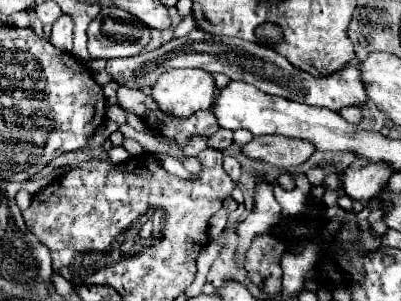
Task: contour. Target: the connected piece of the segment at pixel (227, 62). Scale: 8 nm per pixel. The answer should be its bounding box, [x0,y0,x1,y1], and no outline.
[107,30,367,110]

